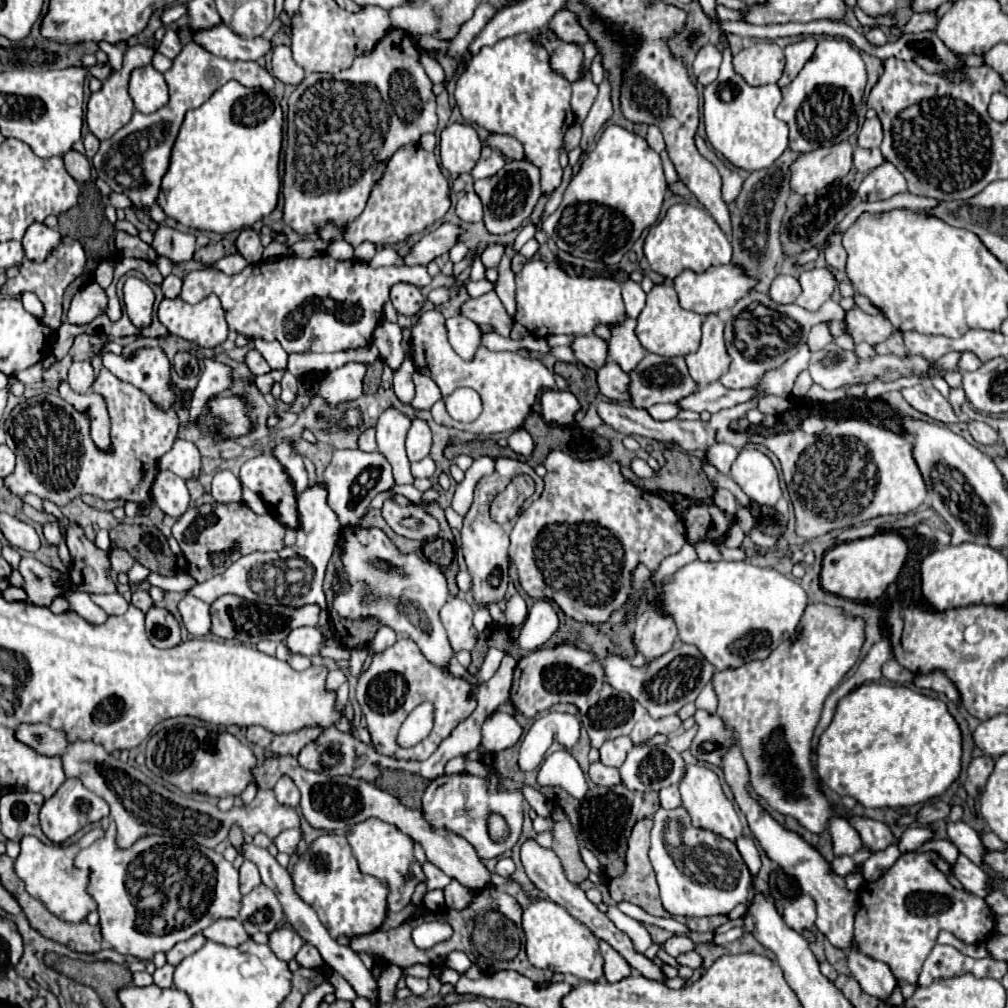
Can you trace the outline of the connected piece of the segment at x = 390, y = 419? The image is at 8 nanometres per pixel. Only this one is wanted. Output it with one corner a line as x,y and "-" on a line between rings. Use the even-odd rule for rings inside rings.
388,408
376,426
376,442
378,442
378,452
386,456
394,470
394,480
396,484
412,484
414,476
410,474
410,462
406,458
404,450
404,440
406,432
410,428
410,420
400,414
396,408

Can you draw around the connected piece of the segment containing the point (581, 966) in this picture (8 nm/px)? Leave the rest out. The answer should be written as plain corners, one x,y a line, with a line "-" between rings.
548,898
538,900
530,904
528,910
524,910
522,926
526,934
526,954
536,968
570,974
578,980
588,980
588,982
596,982
598,978
604,976
598,938
582,922
570,916
562,906
554,904

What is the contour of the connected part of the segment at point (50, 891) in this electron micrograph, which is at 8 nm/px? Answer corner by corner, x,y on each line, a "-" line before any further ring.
92,828
80,840
76,840
74,844
68,844
68,846
48,846
48,844
40,842
36,836
24,836
20,842
20,854
14,860
14,872
24,882
28,894
42,900
44,906
54,916
58,916
60,920
66,920
66,922
82,922
92,910
96,910
96,904
86,892
88,872
80,872
78,868
74,868
72,860
80,852
80,848
90,846
94,840
98,840
102,836
104,836
102,828

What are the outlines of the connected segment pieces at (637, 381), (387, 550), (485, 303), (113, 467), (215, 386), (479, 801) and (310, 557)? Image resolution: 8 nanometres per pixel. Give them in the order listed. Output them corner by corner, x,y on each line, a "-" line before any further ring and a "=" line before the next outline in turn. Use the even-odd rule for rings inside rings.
646,354
630,376
630,404
634,408
650,408
658,402
678,402
696,390
694,380
688,374
684,358
664,358
658,354
=
352,528
350,532
344,530
344,574
346,574
346,588
336,594
334,610
340,616
358,620
358,618
378,618
380,624
394,628
398,634
408,634
426,660
438,668
448,670
450,658
454,650
446,638
446,630
440,622
440,608
448,600
446,578
440,566
430,562
420,562
418,556
400,554
398,548
384,536
380,528
-
372,560
386,562
392,570
384,572
372,564
-
416,560
416,562
410,562
=
494,290
464,302
462,308
460,308
460,314
470,318
476,324
490,324
490,326
494,326
494,330
500,336
510,336
512,318
504,310
504,306
502,306
502,302
500,302
500,298
498,298
498,294
=
102,368
102,372
98,374
94,382
94,392
102,394
108,404
108,412
112,420
112,432
110,432
112,452
104,452
94,446
90,438
90,418
86,414
72,408
60,396
44,392
36,398
28,398
22,404
18,404
4,422
6,444
16,454
16,468
10,476
4,478
4,486
20,498
24,498
26,494
36,494
44,500
54,502
56,506
66,506
76,496
82,496
82,494
92,494
102,500
124,498
130,502
144,502
146,504
144,514
148,514
150,506
154,506
154,500
150,496
150,486
158,474
158,458
166,454
176,440
178,416
174,410
168,410
168,412
160,410
156,404
150,402
150,398
142,390
134,388
128,382
118,380
106,368
=
188,350
188,352
205,363
204,374
198,380
198,386
194,390
194,402
190,408
190,424
194,424
206,400
212,398
214,392
224,392
232,386
232,368
228,364
203,356
198,350
=
454,774
454,776
442,776
428,784
424,796
422,796
422,814
426,822
432,828
444,828
450,830
462,838
466,838
472,846
478,846
478,856
482,860
498,858
506,850
510,850
522,832
522,804
524,794
520,790
504,790
498,788
496,792
490,792
490,780
484,776
472,776
472,774
-
498,812
506,824
510,826
510,836
502,842
494,842
488,834
488,814
=
322,482
306,488
298,500
298,540
294,546
284,548
278,552
254,552
236,560
224,574
218,574
202,584
196,584
188,594
212,604
222,594
236,594
246,600
254,602
268,602
268,604
284,604
300,608
304,604
320,604
326,608
326,598
322,592
322,580
326,564
332,556
334,544
342,532
342,526
336,514
326,504
326,488

